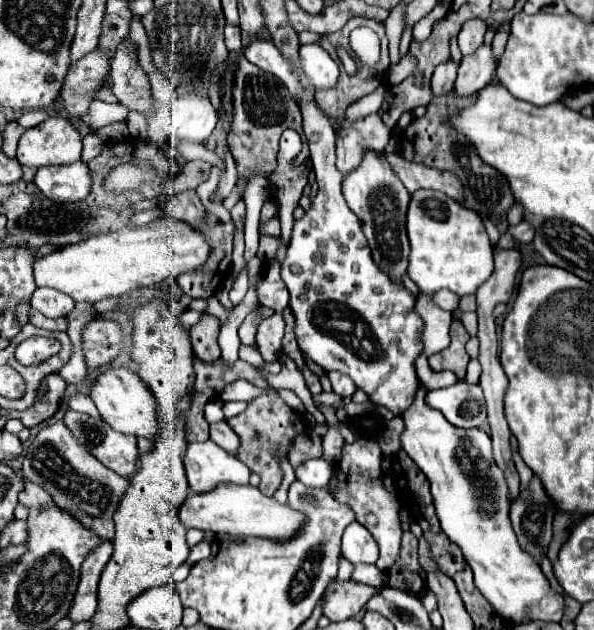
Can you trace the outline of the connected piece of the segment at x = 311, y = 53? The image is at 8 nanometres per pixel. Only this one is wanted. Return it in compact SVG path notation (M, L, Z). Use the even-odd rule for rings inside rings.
M308 44L300 48L300 64L314 88L330 88L338 82L338 64L318 44Z

